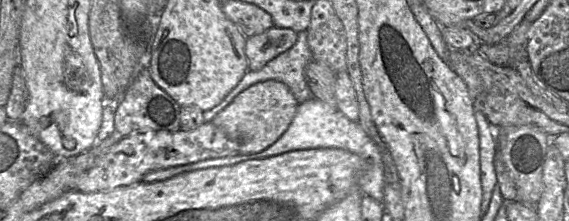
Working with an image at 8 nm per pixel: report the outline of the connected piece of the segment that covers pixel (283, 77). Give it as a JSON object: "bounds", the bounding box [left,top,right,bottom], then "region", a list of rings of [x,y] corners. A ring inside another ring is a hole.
{"bounds":[203,30,313,122],"region":[[[307,30],[298,33],[292,48],[280,54],[257,72],[247,71],[237,86],[214,108],[203,112],[206,122],[213,121],[215,116],[247,88],[267,80],[284,83],[293,93],[298,104],[313,98],[307,84],[305,71],[313,60],[313,54],[307,41]]]}

